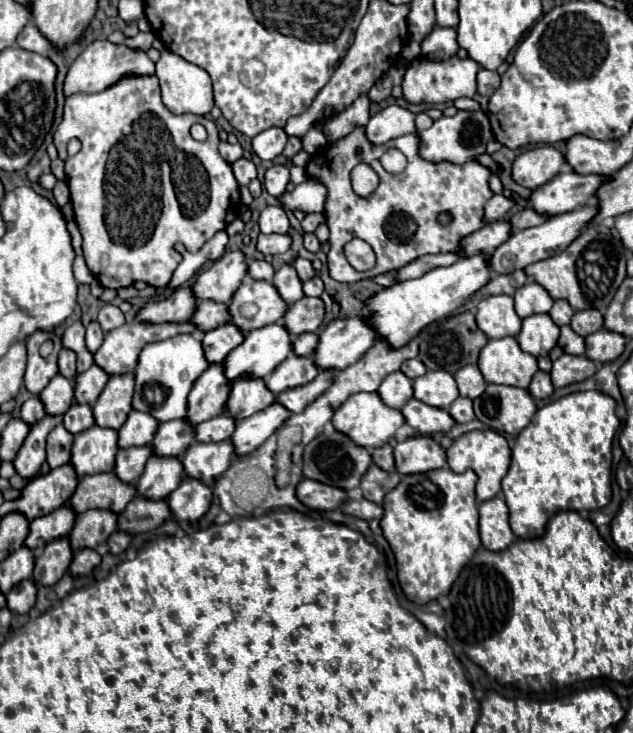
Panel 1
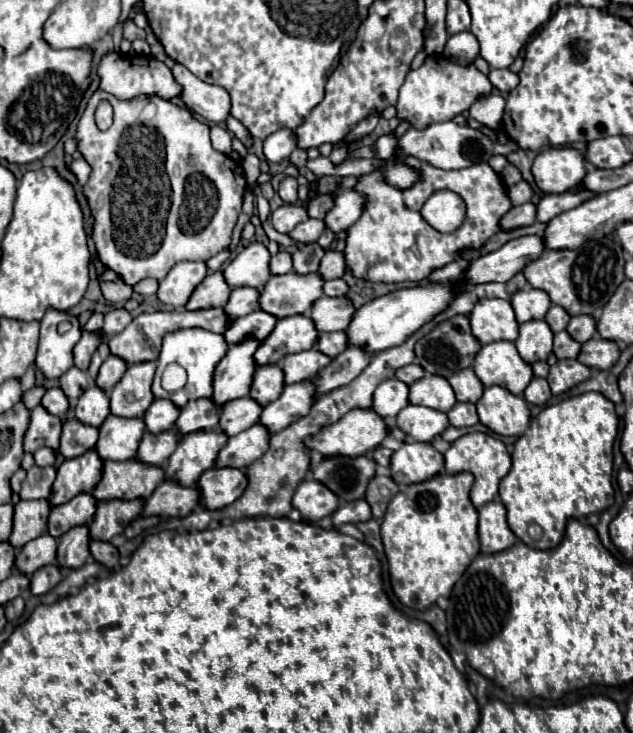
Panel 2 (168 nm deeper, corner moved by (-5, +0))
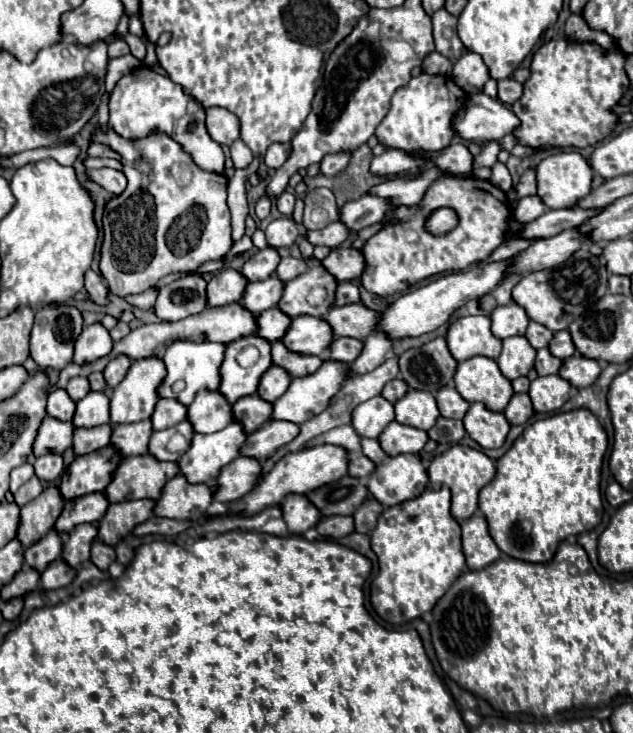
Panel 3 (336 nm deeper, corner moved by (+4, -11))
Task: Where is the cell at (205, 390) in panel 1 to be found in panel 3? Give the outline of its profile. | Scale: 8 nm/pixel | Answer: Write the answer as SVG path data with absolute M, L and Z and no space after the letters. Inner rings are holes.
M253 334L253 336L245 336L241 340L235 340L233 344L227 346L227 354L225 354L225 364L221 366L221 386L219 390L229 398L229 402L237 402L239 398L243 396L249 396L249 394L255 394L257 392L257 386L259 386L259 380L261 376L267 372L267 368L273 364L271 360L271 348L269 348L269 340ZM245 346L257 346L261 356L259 360L249 366L249 368L243 368L237 364L237 354L245 348Z

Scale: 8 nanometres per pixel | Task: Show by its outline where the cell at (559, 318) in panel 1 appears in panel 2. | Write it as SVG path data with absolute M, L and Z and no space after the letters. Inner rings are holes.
M552 305L550 311L546 313L546 319L544 319L544 321L550 325L550 329L552 329L554 333L558 333L558 331L564 331L564 329L566 329L566 325L568 325L568 321L570 321L570 315L566 313L564 307Z

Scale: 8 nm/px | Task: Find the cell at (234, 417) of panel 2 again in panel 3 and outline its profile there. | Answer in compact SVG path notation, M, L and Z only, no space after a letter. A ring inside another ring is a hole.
M259 394L243 396L233 406L233 414L235 414L237 420L243 422L247 434L251 434L257 428L261 428L271 418L271 412L273 412L273 404L263 400L263 398L259 398Z

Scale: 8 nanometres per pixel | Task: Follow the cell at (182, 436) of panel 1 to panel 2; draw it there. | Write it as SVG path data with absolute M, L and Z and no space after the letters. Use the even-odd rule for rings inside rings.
M210 399L202 401L190 401L186 409L180 411L180 417L176 419L176 431L178 435L188 435L196 431L212 431L218 425L218 407Z

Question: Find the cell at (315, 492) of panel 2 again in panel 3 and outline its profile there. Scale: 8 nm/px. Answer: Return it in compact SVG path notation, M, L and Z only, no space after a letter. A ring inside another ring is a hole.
M289 494L281 502L283 520L291 534L303 534L319 522L319 512L313 504L301 494Z

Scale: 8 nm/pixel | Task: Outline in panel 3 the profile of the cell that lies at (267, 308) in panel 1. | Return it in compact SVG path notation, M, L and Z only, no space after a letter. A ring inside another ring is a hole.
M311 266L307 272L303 272L301 276L285 284L285 292L277 308L281 308L291 318L297 318L303 314L325 316L335 302L335 288L337 288L337 278L333 274L329 274L323 266ZM315 288L327 290L327 296L319 302L313 302L309 296Z

